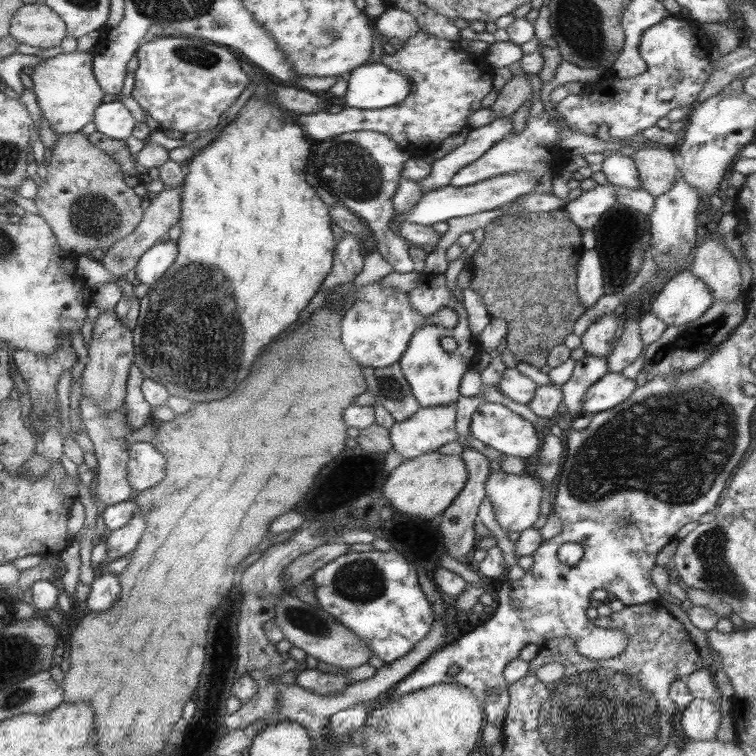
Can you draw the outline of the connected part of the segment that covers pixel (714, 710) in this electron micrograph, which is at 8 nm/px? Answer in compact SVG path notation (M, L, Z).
M692 698L691 703L681 712L680 725L683 734L691 740L715 739L720 724L718 702Z

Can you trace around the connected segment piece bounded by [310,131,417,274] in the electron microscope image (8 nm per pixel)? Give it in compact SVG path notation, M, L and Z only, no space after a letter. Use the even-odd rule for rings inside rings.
M355 131L333 136L314 145L310 165L314 171L319 168L319 178L331 188L339 204L353 215L367 221L376 242L377 253L391 265L392 272L412 272L417 267L408 256L407 242L393 229L394 217L392 198L401 180L401 168L409 159L400 146L389 136L373 131Z

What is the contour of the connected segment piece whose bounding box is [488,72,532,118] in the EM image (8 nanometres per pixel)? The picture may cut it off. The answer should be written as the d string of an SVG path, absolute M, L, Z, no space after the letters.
M515 72L488 109L495 112L496 118L510 116L531 97L531 90L532 86L526 74Z

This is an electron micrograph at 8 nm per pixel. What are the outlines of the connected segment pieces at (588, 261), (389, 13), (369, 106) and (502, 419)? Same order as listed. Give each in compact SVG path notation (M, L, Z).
M583 250L576 266L576 294L583 308L591 308L604 295L602 279L603 272L595 250Z
M386 8L372 23L373 30L387 39L393 37L404 41L419 31L415 18L397 8Z
M381 63L358 66L346 76L343 106L361 110L379 110L393 106L409 94L409 81Z
M484 402L479 403L471 415L469 434L501 454L523 459L539 450L539 438L533 427L531 422L513 413L507 407L497 403Z

